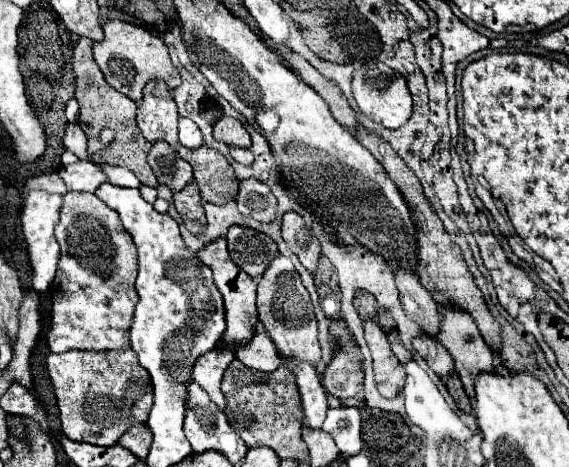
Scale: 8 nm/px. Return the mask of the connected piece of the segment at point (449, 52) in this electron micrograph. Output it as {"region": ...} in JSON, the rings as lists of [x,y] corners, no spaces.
{"region":[[[456,18],[458,32],[452,30],[452,34],[442,34],[440,40],[444,42],[444,54],[442,54],[442,70],[444,70],[444,78],[446,78],[446,86],[448,86],[448,110],[450,110],[450,130],[452,130],[452,140],[458,138],[458,122],[456,122],[456,96],[454,96],[454,72],[456,72],[456,64],[460,60],[464,60],[466,56],[470,56],[472,52],[490,47],[491,41],[478,34],[476,30],[468,28],[464,22],[460,22]]]}

